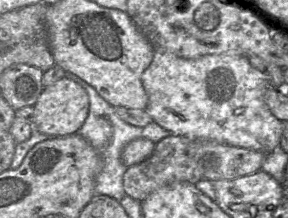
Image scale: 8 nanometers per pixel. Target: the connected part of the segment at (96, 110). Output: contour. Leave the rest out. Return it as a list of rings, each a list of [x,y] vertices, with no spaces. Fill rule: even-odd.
[[[68,74],[66,77],[70,77],[78,81],[84,87],[89,96],[89,114],[77,134],[84,137],[94,147],[101,159],[101,169],[95,181],[95,195],[106,195],[120,201],[126,196],[123,187],[123,176],[127,167],[121,159],[124,147],[130,141],[137,138],[147,138],[152,140],[154,143],[158,143],[162,139],[170,136],[171,132],[164,129],[154,121],[144,127],[128,124],[119,117],[119,115],[114,111],[114,107],[103,99],[95,88],[75,75]]]

